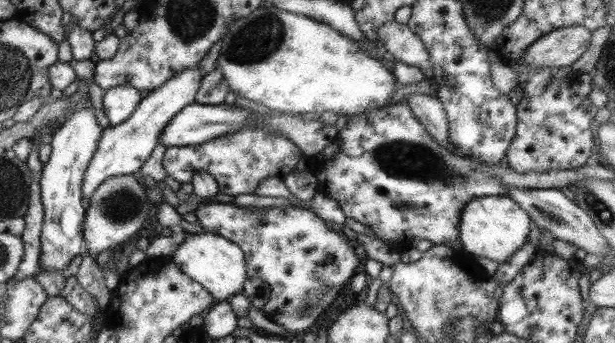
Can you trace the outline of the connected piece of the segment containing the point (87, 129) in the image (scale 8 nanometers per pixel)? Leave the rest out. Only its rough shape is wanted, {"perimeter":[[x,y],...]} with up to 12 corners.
{"perimeter":[[92,107],[57,128],[41,166],[37,273],[83,248],[81,184],[102,128]]}

